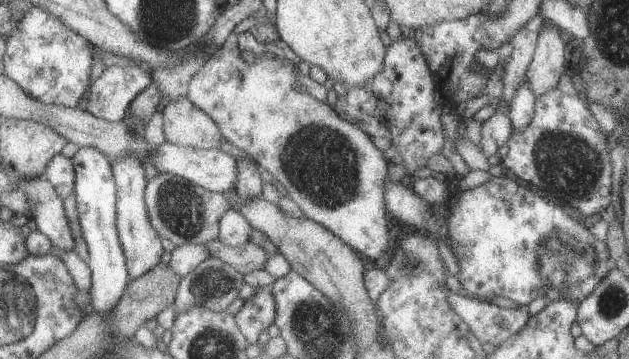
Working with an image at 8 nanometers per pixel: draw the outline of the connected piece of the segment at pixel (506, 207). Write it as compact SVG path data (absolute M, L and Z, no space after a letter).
M509 174L492 176L484 184L463 191L448 217L448 235L460 268L457 275L459 285L470 295L486 302L494 301L496 297L509 297L516 305L525 308L538 297L544 297L544 301L549 302L581 302L612 268L613 256L606 241L596 239L590 228L568 215L565 205L554 205L552 201L513 181Z

